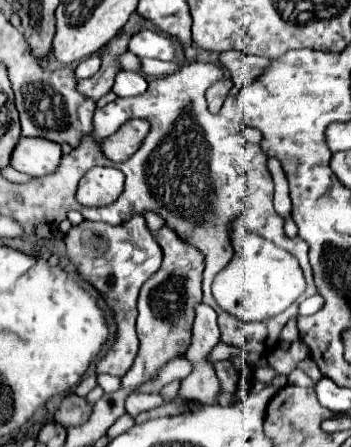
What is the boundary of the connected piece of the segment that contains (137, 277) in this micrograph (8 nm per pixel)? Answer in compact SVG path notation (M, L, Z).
M142 216L132 218L120 226L106 226L98 222L80 222L66 236L68 258L76 266L76 270L104 296L106 304L114 310L118 322L118 336L110 352L98 362L98 372L122 376L130 370L136 352L138 352L138 336L136 336L136 300L142 284L162 266L162 248L146 228Z

